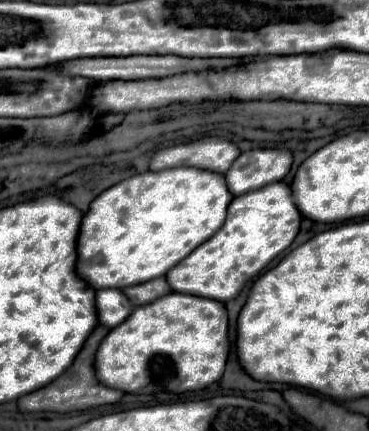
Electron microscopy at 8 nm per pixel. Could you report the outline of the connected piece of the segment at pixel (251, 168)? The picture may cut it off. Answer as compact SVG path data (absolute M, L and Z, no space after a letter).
M256 148L242 152L226 172L228 190L234 196L282 180L292 166L292 152L286 148Z

